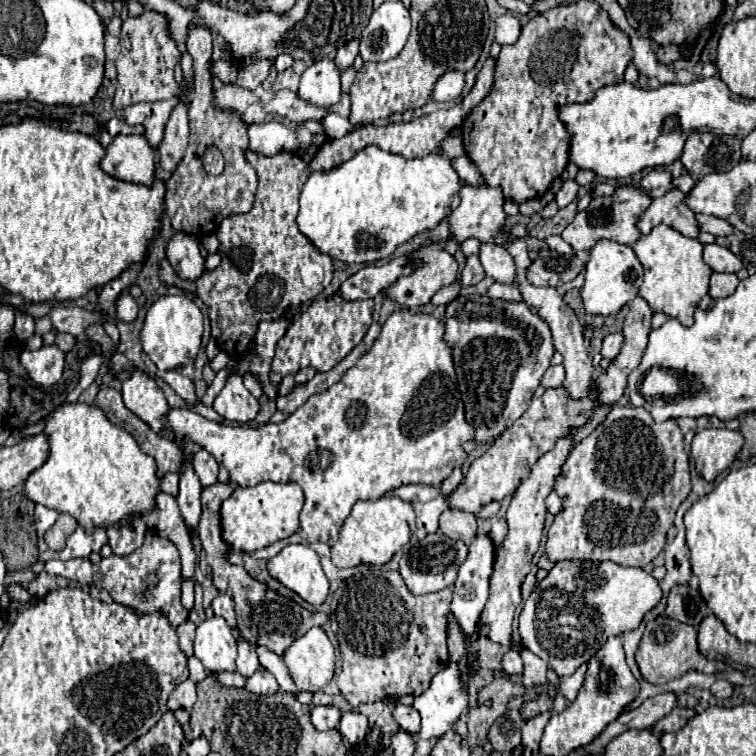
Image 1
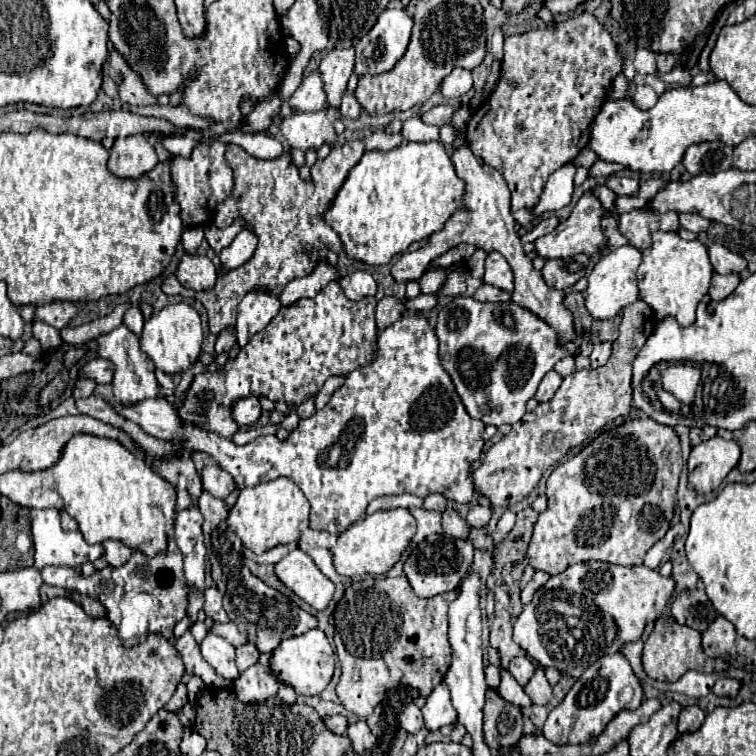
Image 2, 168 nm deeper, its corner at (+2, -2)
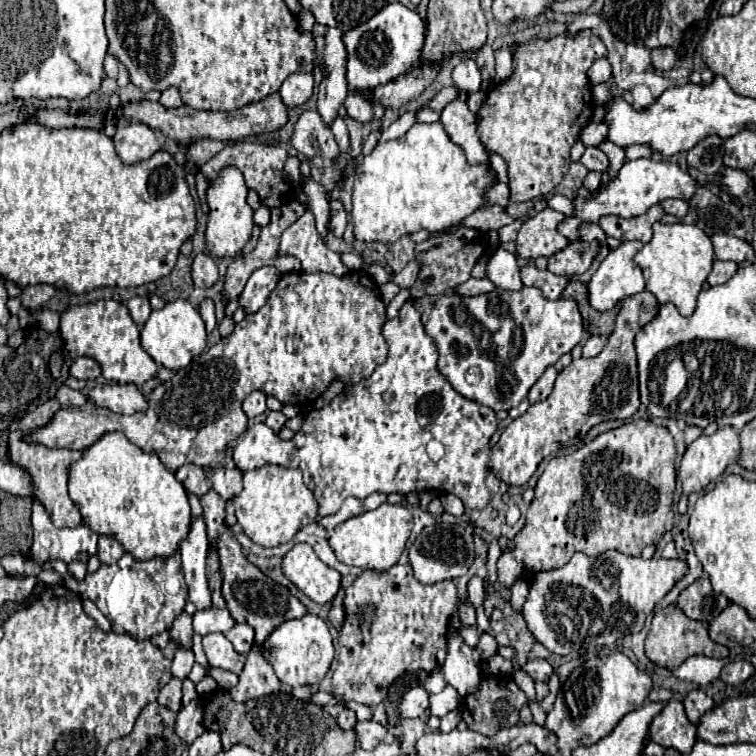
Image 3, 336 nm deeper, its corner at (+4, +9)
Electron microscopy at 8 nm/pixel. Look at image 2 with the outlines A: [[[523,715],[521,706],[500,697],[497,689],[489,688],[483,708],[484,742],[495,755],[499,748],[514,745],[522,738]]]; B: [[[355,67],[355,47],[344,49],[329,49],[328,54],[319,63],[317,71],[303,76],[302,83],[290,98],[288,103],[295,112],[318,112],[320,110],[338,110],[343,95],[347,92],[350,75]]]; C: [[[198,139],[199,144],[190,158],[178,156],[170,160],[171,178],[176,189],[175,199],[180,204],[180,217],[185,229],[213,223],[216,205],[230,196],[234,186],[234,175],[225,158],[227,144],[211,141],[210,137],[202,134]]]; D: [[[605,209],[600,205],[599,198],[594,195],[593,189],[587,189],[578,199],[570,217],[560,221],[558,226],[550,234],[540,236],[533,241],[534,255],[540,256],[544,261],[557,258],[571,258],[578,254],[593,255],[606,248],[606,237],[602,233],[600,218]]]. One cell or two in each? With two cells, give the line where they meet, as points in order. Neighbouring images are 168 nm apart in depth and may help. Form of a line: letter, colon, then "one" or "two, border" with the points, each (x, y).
A: one
B: two, border (317, 70), (325, 91), (325, 101), (328, 109)
C: one
D: one

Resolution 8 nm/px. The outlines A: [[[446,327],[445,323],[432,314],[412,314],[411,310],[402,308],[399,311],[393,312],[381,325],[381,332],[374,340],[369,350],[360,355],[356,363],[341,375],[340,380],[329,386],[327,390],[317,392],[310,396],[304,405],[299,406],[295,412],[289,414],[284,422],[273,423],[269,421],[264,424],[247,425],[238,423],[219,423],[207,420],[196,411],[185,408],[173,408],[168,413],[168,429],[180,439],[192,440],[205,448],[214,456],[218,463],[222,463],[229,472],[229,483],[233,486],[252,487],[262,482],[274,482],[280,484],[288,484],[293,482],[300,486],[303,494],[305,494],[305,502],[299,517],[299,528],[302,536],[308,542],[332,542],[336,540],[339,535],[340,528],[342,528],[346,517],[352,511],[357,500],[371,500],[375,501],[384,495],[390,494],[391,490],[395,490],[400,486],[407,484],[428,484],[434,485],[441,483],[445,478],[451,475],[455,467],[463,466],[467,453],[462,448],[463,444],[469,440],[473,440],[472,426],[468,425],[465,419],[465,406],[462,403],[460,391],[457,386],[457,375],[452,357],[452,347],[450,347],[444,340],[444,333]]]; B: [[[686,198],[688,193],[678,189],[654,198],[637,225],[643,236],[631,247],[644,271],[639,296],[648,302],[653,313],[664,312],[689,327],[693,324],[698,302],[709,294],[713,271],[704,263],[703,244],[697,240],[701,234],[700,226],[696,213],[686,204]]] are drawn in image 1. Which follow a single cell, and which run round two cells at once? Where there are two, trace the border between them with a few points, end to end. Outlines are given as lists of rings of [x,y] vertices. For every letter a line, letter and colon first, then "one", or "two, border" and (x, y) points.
A: one
B: two, border (643, 235), (655, 225), (666, 223), (684, 235), (696, 239)

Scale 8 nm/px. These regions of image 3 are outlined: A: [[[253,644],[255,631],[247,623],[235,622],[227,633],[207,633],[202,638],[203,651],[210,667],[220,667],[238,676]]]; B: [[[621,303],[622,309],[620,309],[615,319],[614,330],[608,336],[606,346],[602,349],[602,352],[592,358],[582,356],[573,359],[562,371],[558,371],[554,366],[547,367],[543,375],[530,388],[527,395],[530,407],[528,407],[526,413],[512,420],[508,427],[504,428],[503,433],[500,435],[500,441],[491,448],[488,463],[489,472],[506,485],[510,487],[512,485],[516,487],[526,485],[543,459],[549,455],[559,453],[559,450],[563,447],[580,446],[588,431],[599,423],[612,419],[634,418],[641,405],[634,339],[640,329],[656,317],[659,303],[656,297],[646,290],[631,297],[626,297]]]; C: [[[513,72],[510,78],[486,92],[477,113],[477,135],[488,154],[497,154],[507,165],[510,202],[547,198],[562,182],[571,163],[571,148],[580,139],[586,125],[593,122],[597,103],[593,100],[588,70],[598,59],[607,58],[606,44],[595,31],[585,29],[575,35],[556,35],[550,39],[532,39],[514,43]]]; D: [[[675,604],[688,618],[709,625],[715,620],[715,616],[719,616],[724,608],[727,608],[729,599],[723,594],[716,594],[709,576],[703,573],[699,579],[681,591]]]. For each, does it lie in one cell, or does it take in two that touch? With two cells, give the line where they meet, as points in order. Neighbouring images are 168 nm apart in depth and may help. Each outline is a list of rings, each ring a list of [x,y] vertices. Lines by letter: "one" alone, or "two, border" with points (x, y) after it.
A: two, border (225, 633), (225, 637), (233, 648), (245, 656)
B: two, border (559, 371), (547, 397), (530, 404)
C: one
D: one

